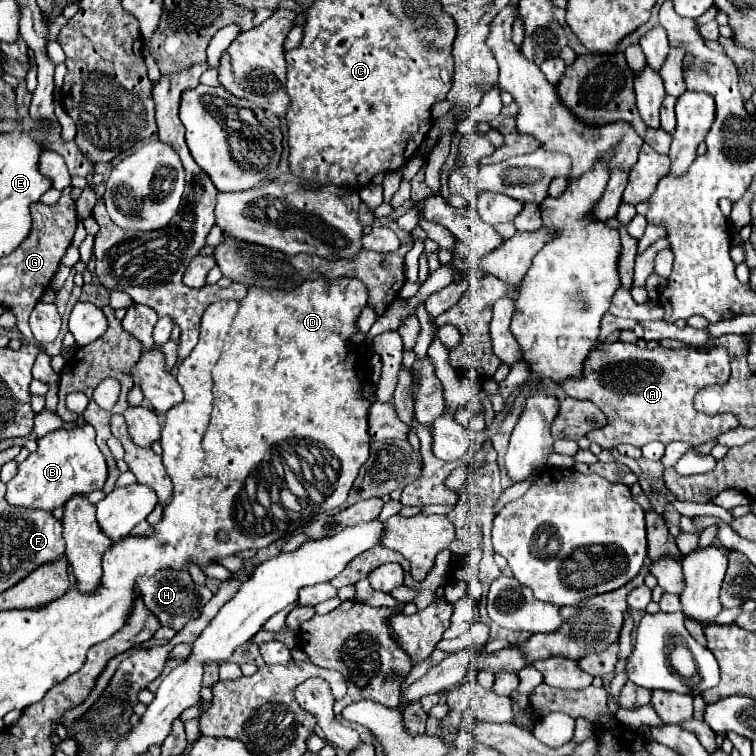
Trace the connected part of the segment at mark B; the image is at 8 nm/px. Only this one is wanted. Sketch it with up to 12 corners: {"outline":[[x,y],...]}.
{"outline":[[89,424],[39,438],[7,482],[13,506],[53,512],[101,490]]}

